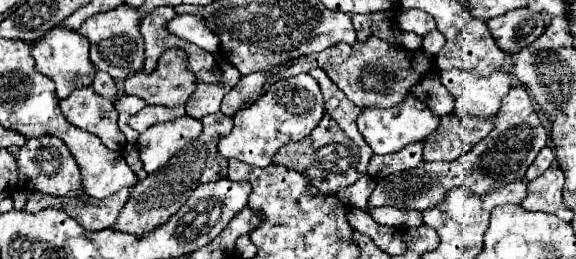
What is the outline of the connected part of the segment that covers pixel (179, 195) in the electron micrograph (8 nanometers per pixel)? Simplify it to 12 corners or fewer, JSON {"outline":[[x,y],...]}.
{"outline":[[234,118],[202,120],[202,134],[132,188],[114,224],[144,234],[200,184],[226,178],[218,140]]}

